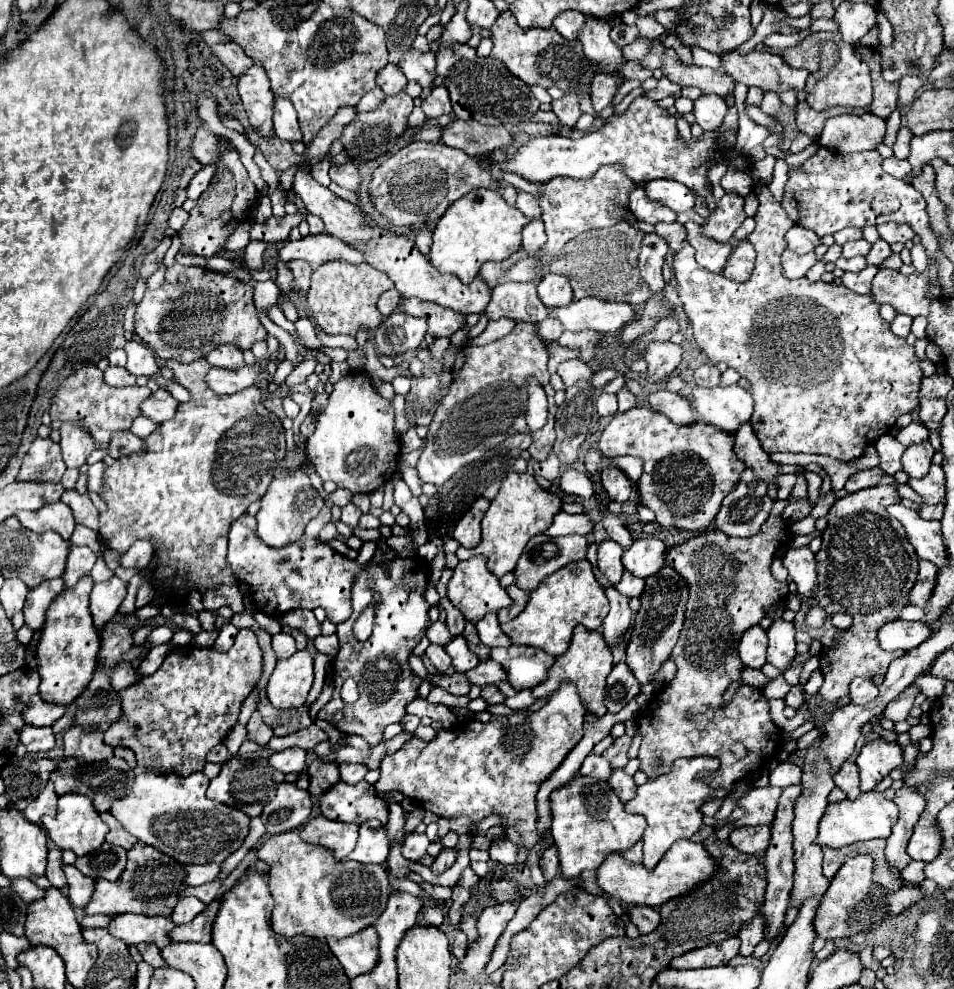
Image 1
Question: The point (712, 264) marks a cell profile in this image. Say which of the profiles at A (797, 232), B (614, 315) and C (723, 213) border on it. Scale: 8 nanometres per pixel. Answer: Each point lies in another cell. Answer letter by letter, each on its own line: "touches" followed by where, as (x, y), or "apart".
A: apart
B: apart
C: touches (712, 238)

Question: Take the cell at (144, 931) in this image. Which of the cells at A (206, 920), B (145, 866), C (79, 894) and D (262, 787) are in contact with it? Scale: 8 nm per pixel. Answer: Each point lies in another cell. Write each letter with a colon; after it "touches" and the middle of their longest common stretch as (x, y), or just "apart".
A: touches (168, 932)
B: touches (141, 914)
C: apart
D: apart

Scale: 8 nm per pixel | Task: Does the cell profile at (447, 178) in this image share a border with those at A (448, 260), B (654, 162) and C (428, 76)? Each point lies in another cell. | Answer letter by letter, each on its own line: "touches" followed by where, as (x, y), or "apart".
A: touches (461, 197)
B: touches (491, 175)
C: apart

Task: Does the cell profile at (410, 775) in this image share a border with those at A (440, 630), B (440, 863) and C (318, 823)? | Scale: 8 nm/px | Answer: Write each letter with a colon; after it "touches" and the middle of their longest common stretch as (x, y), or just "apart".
A: apart
B: apart
C: apart

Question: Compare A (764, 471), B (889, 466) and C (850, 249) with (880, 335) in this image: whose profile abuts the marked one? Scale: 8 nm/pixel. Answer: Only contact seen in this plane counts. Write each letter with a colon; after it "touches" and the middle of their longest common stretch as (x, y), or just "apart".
A: touches (758, 438)
B: touches (879, 437)
C: apart

